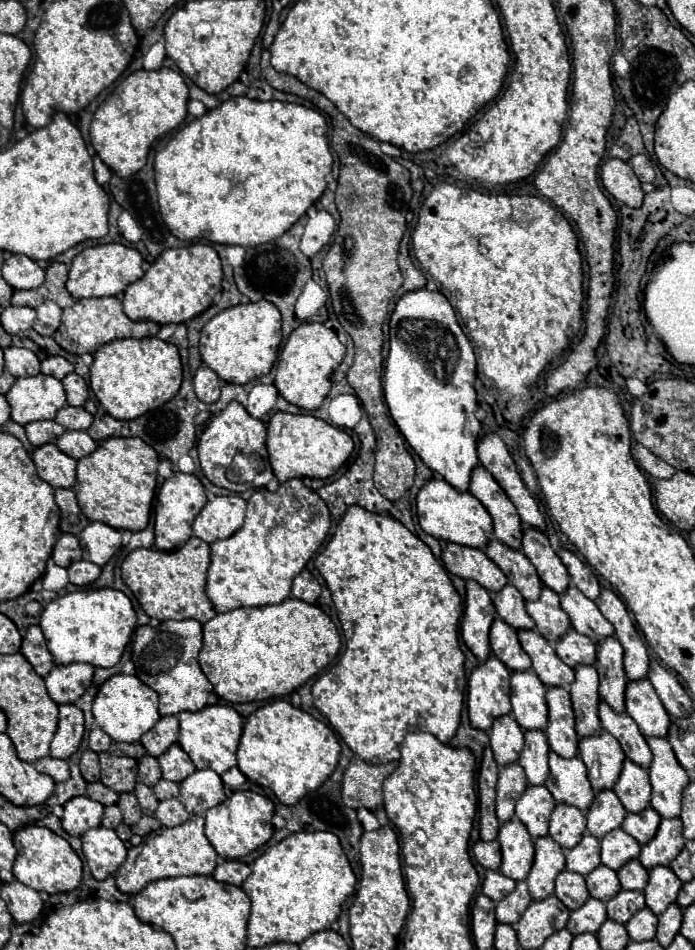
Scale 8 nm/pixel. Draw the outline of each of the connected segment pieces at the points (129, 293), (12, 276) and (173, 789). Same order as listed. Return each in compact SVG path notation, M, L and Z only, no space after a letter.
M193 244L187 248L165 250L145 272L139 282L127 286L121 296L123 312L131 320L151 320L163 324L183 324L209 308L221 284L221 260L207 244Z
M11 256L3 264L3 280L13 290L35 290L43 284L45 272L27 256Z
M159 780L153 786L155 798L157 800L169 800L169 798L177 798L179 796L179 784L177 782L169 782L169 780Z

